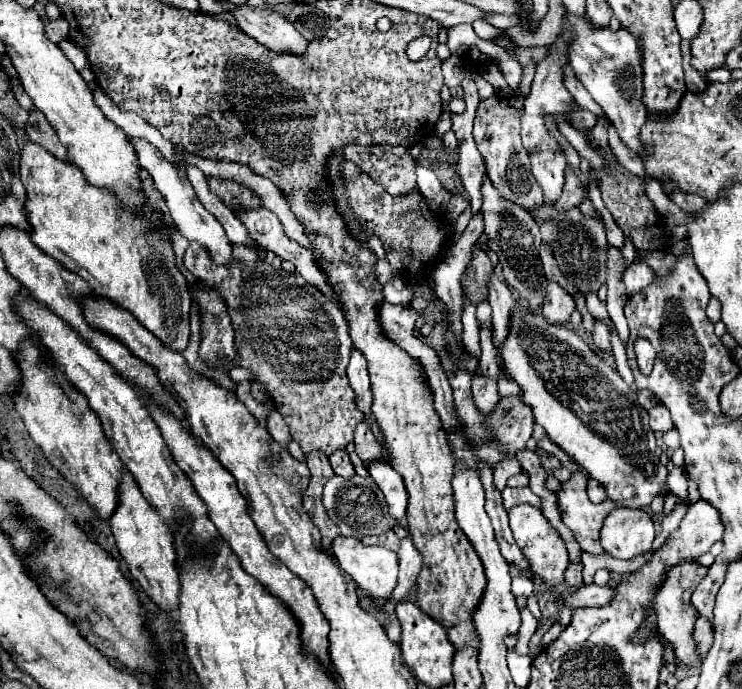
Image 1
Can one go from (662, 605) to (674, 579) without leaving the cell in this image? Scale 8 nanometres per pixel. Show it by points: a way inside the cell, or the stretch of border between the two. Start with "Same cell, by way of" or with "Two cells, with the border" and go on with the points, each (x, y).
Same cell, by way of (668, 592)

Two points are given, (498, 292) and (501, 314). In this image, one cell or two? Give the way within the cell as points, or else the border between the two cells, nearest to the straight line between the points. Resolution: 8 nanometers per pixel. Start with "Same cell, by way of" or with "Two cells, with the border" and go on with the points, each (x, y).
Same cell, by way of (503, 303)

